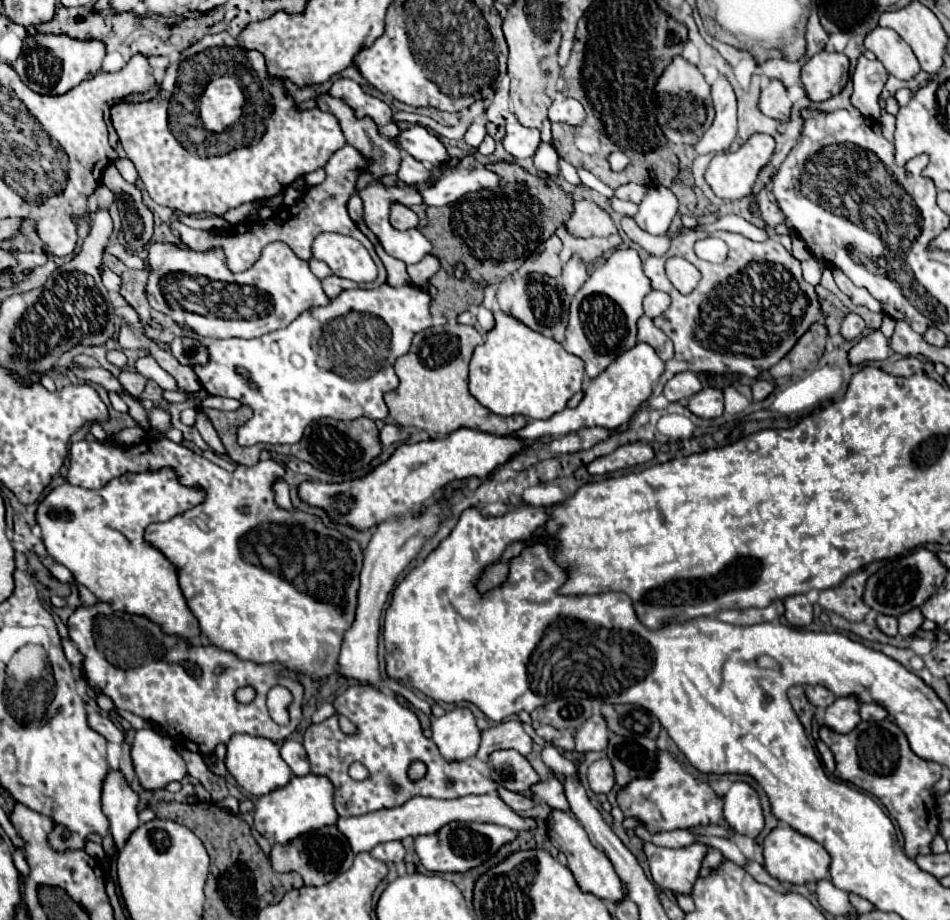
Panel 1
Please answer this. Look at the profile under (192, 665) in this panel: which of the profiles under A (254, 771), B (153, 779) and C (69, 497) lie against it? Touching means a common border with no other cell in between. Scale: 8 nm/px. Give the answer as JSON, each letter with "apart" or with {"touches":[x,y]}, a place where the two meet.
{"A":{"touches":[254,735]},"B":{"touches":[169,736]},"C":{"touches":[147,618]}}

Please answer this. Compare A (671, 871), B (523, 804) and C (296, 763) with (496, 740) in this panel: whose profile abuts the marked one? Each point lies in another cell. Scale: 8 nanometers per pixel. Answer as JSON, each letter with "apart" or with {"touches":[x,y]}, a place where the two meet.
{"A":"apart","B":"apart","C":"apart"}

